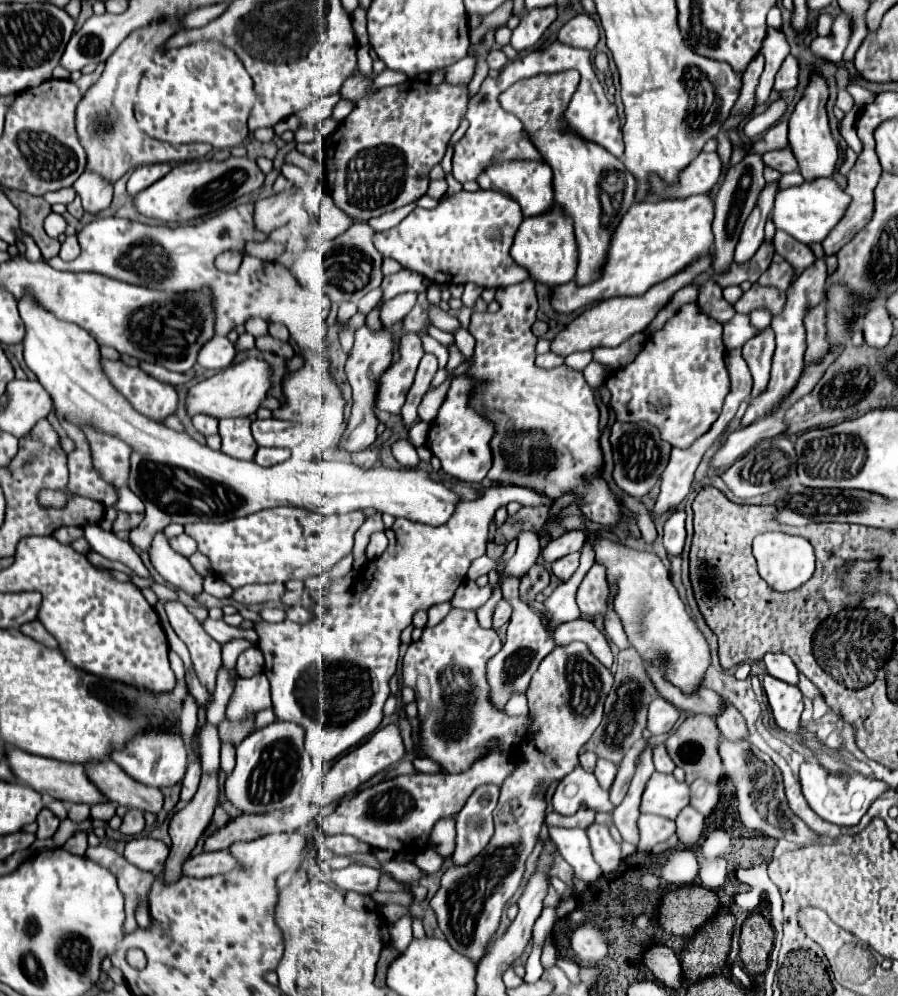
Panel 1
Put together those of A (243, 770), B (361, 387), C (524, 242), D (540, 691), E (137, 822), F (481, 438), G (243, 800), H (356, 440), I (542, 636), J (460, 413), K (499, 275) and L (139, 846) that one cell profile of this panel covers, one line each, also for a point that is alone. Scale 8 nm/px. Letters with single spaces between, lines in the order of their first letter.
A G
B H
C
D
E
F J
I
K
L

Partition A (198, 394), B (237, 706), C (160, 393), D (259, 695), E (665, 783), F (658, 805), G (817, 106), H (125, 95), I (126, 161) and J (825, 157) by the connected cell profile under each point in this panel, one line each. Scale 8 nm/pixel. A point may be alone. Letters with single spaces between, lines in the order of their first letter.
A
B D
C
E F
G J
H I

